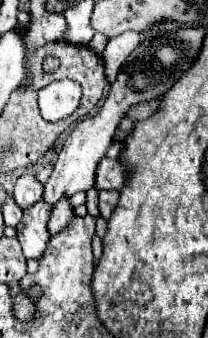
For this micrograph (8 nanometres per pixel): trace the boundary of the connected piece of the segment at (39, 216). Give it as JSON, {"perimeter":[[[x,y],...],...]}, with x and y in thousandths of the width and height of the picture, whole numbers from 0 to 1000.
{"perimeter":[[[207,589],[178,595],[159,612],[120,618],[101,660],[82,666],[82,707],[111,731],[120,766],[197,766],[226,713],[236,713],[236,683],[226,683],[226,654],[245,642],[245,607],[216,601]]]}

